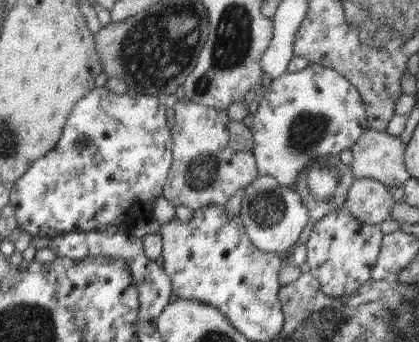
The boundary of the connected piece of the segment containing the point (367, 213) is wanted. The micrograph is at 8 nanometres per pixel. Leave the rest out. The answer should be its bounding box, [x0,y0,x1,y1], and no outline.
[343,177,393,225]

